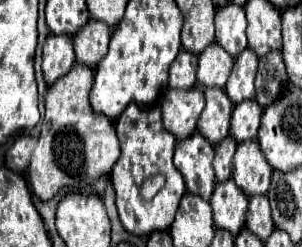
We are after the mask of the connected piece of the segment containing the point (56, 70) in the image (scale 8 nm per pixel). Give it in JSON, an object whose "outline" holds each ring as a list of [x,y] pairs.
{"outline":[[[50,33],[44,41],[44,55],[42,55],[42,73],[44,81],[52,85],[60,77],[64,77],[74,65],[74,49],[72,49],[72,37],[62,33],[54,35]]]}

